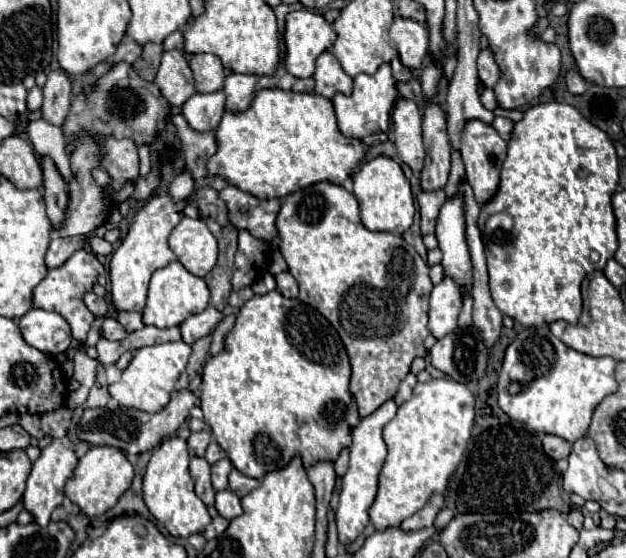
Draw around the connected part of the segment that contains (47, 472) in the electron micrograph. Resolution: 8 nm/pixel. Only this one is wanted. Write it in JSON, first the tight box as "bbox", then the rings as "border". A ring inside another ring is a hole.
{"bbox":[22,438,78,526],"border":[[[52,438],[52,442],[46,448],[42,448],[40,458],[32,466],[32,472],[30,472],[28,482],[26,482],[26,492],[24,492],[24,498],[22,498],[24,508],[32,512],[34,520],[40,526],[46,526],[50,522],[52,510],[62,504],[62,500],[64,500],[64,484],[72,476],[76,464],[78,464],[78,456],[76,456],[74,448],[66,446],[60,438]]]}

